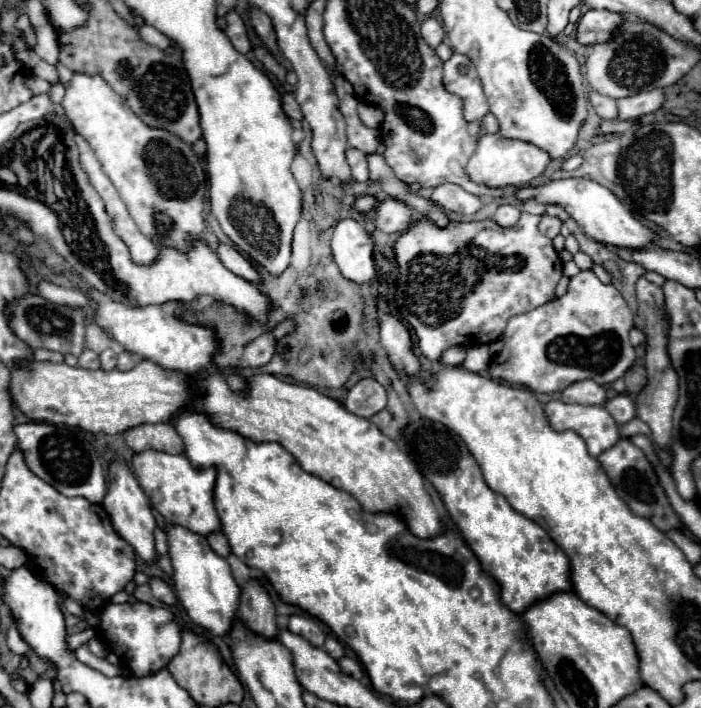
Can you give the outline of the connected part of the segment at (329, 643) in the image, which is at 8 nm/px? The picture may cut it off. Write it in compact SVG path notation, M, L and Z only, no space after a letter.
M326 637L326 643L324 643L324 647L322 647L326 653L330 653L334 659L340 659L342 655L344 655L344 647L342 647L342 643L336 639L336 637Z

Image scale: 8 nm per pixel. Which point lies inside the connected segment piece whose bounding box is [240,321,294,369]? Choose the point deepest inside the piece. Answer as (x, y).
(257, 353)

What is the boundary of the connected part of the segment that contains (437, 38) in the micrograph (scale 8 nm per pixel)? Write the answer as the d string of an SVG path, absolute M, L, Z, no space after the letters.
M434 17L424 19L424 23L422 23L422 39L430 47L438 47L442 43L442 39L444 39L444 27L442 27L442 23L438 19L434 19Z

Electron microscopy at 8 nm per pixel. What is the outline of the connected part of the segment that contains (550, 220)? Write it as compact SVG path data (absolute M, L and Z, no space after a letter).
M542 215L542 221L540 221L540 231L554 239L558 233L560 233L560 227L562 227L562 221L558 217L550 217L550 215Z

